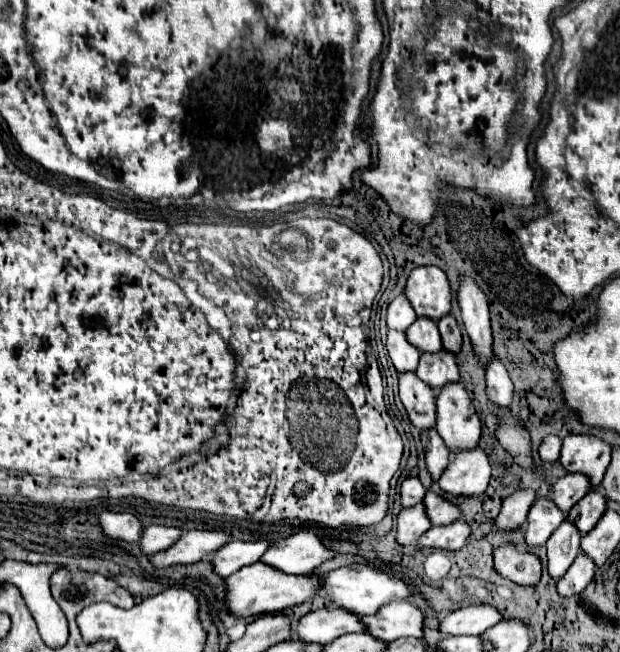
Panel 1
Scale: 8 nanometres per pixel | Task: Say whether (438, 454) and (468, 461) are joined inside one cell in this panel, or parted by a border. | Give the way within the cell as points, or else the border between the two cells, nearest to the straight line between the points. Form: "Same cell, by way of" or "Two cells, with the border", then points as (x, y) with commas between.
Two cells, with the border (438, 482), (438, 480), (442, 477), (444, 470), (447, 470), (448, 464), (450, 463), (452, 456)

